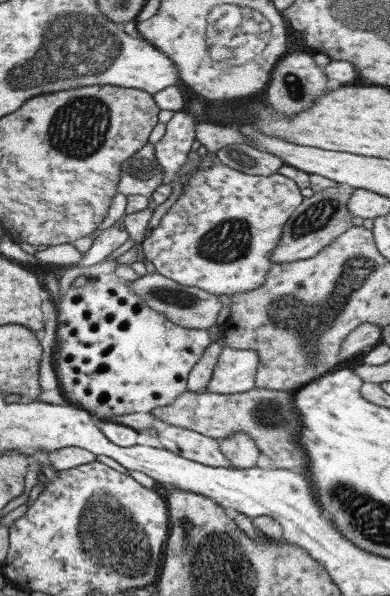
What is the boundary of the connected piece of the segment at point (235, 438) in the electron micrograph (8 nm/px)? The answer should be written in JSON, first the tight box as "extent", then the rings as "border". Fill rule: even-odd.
{"extent":[218,432,261,470],"border":[[[235,432],[225,440],[218,440],[221,454],[225,455],[233,470],[245,470],[255,467],[257,456],[261,453],[249,436],[243,432]]]}

